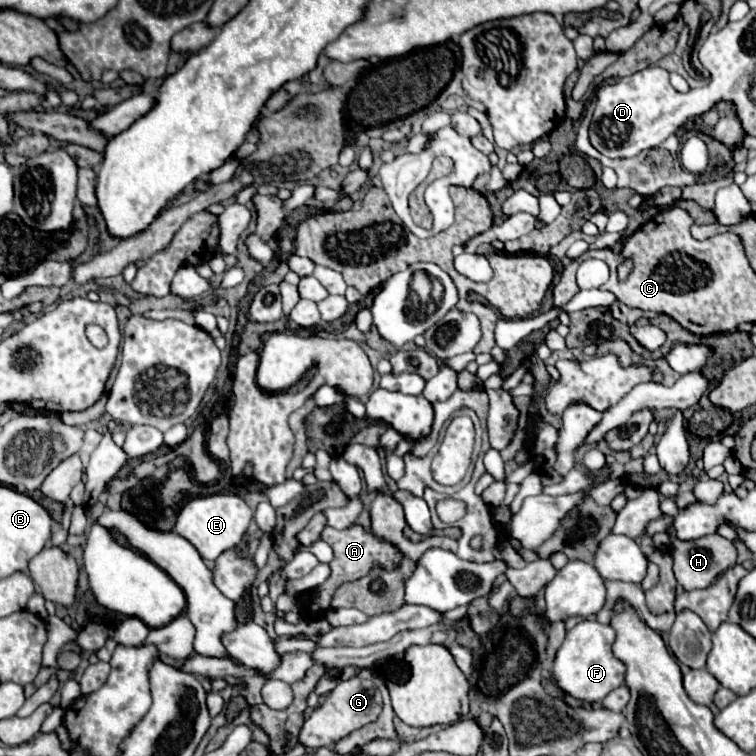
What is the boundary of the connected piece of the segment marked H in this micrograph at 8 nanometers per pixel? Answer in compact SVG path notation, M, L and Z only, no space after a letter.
M718 533L706 535L694 541L674 541L670 547L672 561L674 561L674 575L676 581L686 589L704 589L708 587L722 571L730 569L736 563L736 547L732 541L720 537Z

